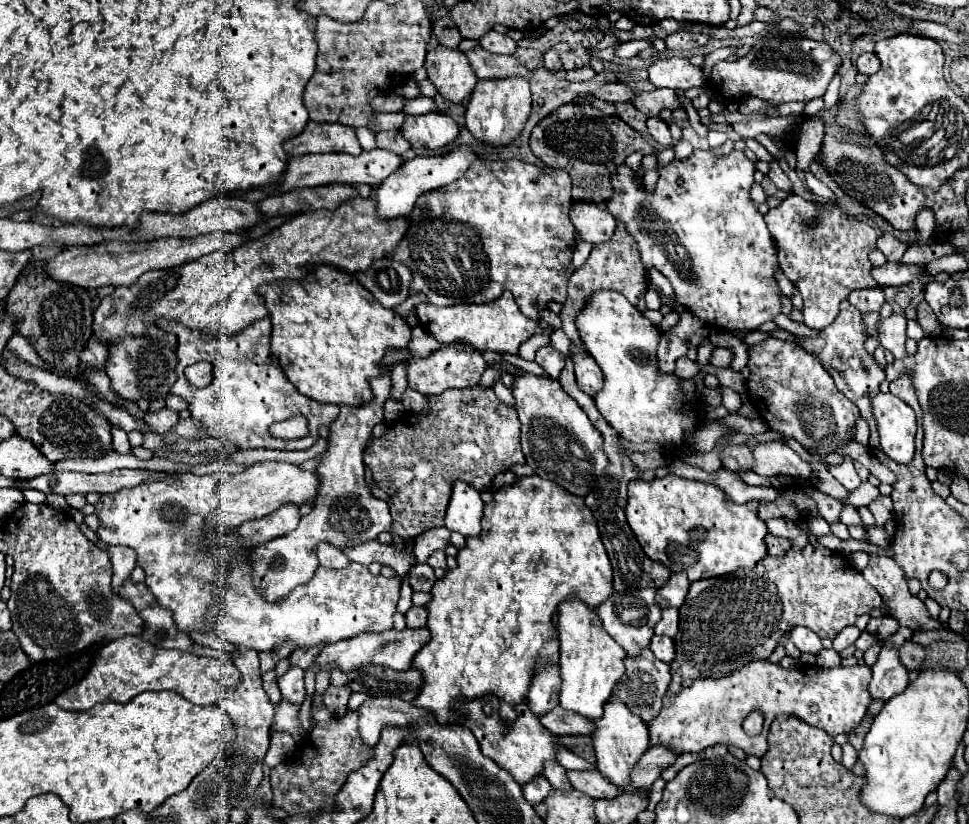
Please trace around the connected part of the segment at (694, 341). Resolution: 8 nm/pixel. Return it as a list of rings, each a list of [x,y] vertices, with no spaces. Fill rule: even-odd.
[[[689,311],[681,313],[679,323],[661,335],[661,343],[657,347],[657,363],[659,371],[673,373],[675,361],[689,351],[691,345],[699,345],[701,339],[709,337],[709,327],[701,319],[695,319]]]

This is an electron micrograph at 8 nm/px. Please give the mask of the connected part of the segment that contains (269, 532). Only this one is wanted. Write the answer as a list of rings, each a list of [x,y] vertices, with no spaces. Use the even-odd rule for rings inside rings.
[[[283,505],[277,511],[255,519],[255,521],[247,521],[239,527],[239,537],[245,549],[251,549],[255,545],[263,545],[271,539],[277,539],[279,535],[287,535],[287,531],[293,531],[299,525],[301,513],[299,507],[291,505]]]

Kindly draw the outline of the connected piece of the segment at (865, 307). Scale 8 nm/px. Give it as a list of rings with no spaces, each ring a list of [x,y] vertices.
[[[873,287],[873,289],[859,289],[853,291],[849,297],[849,303],[855,305],[861,313],[871,313],[871,311],[879,311],[881,305],[885,303],[883,297],[883,289],[881,287]]]

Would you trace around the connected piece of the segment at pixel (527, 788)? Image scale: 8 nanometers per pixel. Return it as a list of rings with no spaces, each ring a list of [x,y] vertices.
[[[537,775],[531,783],[523,785],[523,795],[531,805],[541,803],[549,793],[551,793],[551,785],[547,783],[547,779],[543,775]]]

